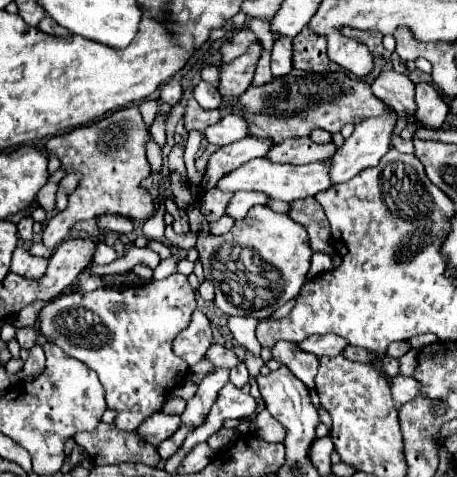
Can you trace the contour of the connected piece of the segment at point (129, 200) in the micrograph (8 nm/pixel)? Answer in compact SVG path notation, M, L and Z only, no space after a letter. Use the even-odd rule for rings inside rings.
M137 106L121 108L111 116L97 120L89 126L75 128L71 132L53 136L47 142L47 152L59 156L61 166L69 170L83 172L83 180L77 190L69 196L67 210L59 212L49 220L43 230L43 244L49 250L55 250L57 244L63 242L69 228L79 220L97 218L101 214L121 214L131 220L145 220L153 214L155 204L151 194L141 188L141 182L151 174L149 162L145 158L145 144L147 140L131 140L131 132L141 128L141 114ZM117 130L117 136L115 136Z

